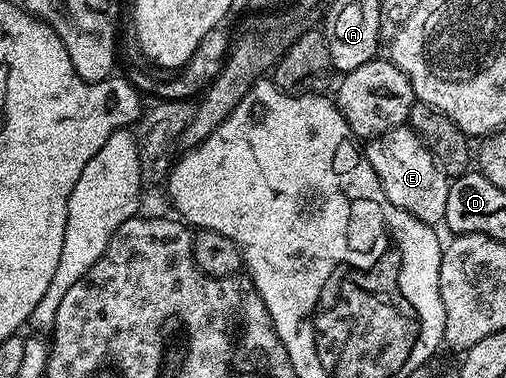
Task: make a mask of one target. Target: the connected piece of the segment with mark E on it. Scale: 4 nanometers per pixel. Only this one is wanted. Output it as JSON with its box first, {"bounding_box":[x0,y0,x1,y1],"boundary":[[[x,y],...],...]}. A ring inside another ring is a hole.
{"bounding_box":[364,128,451,227],"boundary":[[[395,128],[384,132],[379,138],[371,138],[365,143],[364,153],[388,200],[392,200],[396,208],[416,216],[416,220],[428,226],[437,227],[445,219],[451,179],[438,167],[434,155],[413,130]]]}

